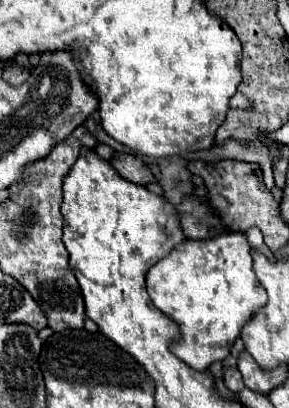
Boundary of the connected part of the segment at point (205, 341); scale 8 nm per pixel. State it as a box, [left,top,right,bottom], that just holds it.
[146,232,266,370]

